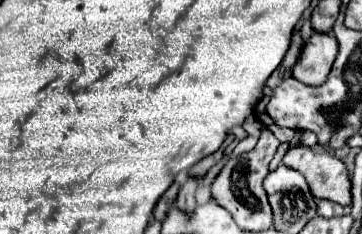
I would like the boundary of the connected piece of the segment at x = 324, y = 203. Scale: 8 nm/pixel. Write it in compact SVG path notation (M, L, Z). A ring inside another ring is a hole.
M321 199L321 201L317 201L317 211L319 211L319 215L323 215L323 217L337 217L337 215L343 215L345 213L345 209L339 205L339 203L331 203L331 201L327 201L327 199Z

